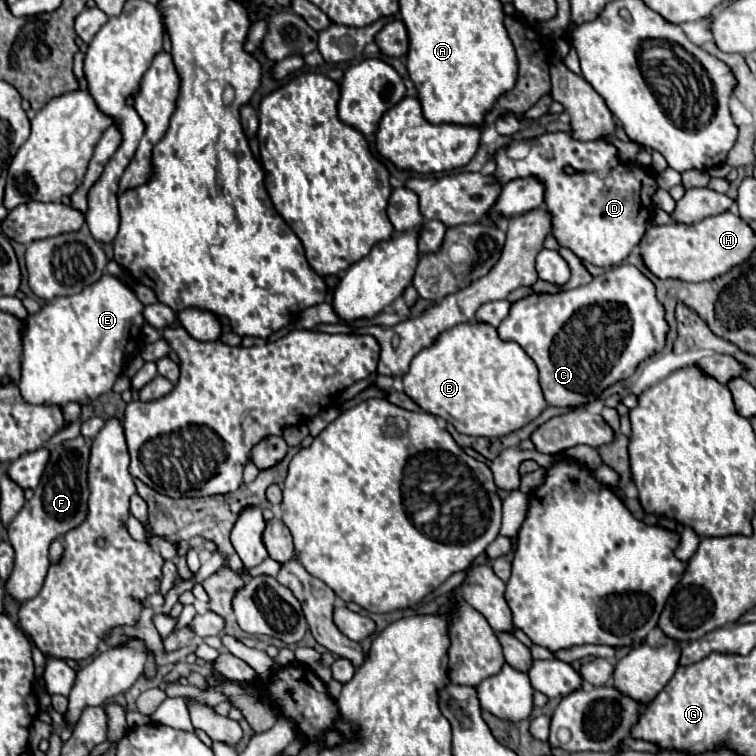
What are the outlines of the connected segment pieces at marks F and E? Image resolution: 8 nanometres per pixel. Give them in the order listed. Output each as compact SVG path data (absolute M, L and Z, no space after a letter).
M77 436L73 440L65 440L57 446L49 446L51 460L41 476L39 486L35 488L35 496L25 502L21 512L7 526L9 542L15 550L15 566L11 576L5 580L5 594L17 602L31 600L39 594L43 580L47 576L49 560L49 544L53 538L63 536L63 532L79 526L87 514L87 456L91 450L91 438Z
M103 274L95 284L83 288L79 294L57 296L55 300L43 304L37 314L29 314L23 320L23 358L19 380L21 398L27 404L65 406L67 402L79 402L85 406L109 392L117 376L123 374L127 358L141 350L141 330L145 324L143 308L145 306L127 284L123 284L117 276Z

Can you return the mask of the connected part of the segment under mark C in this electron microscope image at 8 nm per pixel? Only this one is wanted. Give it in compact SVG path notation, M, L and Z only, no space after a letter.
M623 262L593 278L593 282L585 286L563 290L559 294L533 292L513 302L509 316L497 326L497 332L503 340L517 342L527 352L527 356L533 358L539 368L539 382L549 406L579 408L595 402L609 386L629 378L639 362L661 352L669 324L665 320L665 306L657 300L655 284L633 264Z

